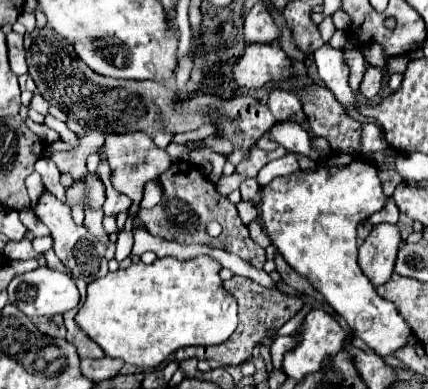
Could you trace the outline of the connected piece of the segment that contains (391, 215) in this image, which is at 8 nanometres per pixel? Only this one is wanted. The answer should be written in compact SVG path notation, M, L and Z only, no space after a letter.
M392 199L386 201L386 205L382 207L382 211L374 213L370 219L368 219L372 225L378 225L378 223L398 223L398 207L394 205Z

